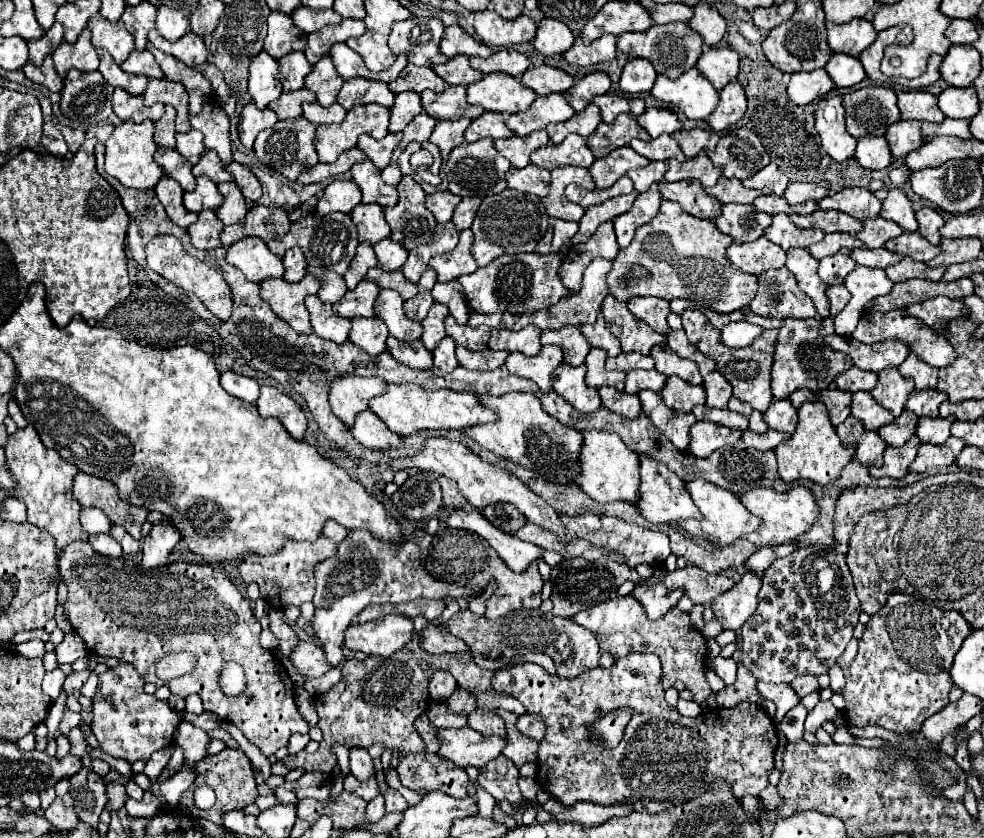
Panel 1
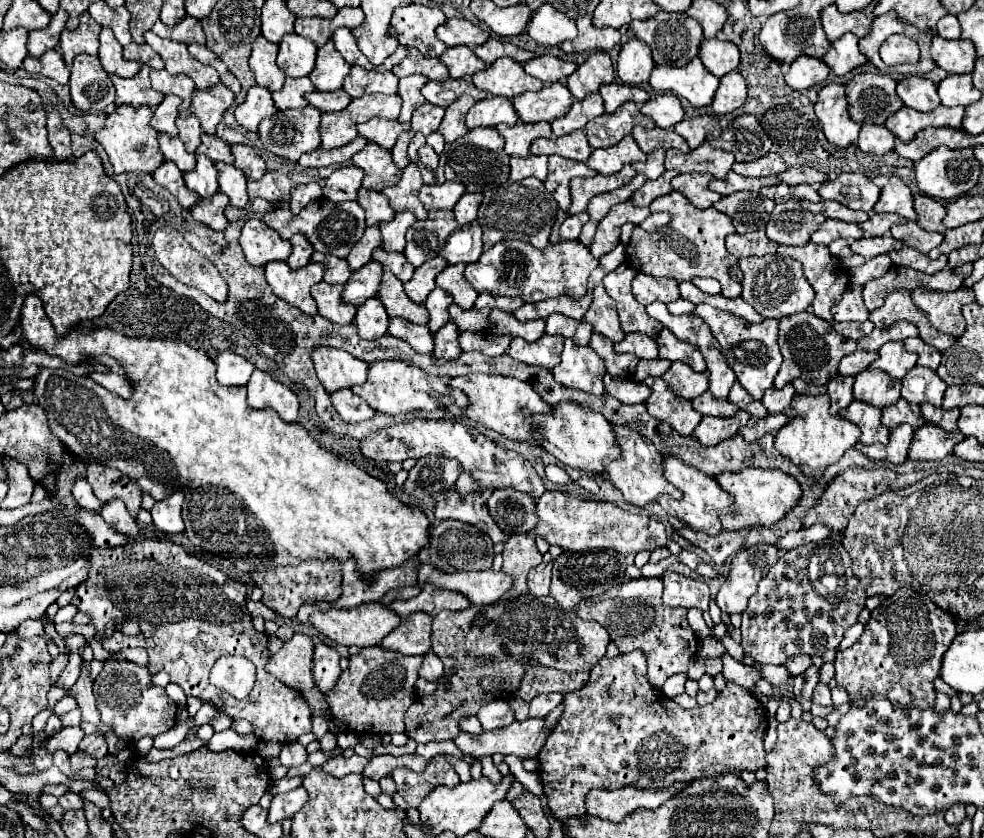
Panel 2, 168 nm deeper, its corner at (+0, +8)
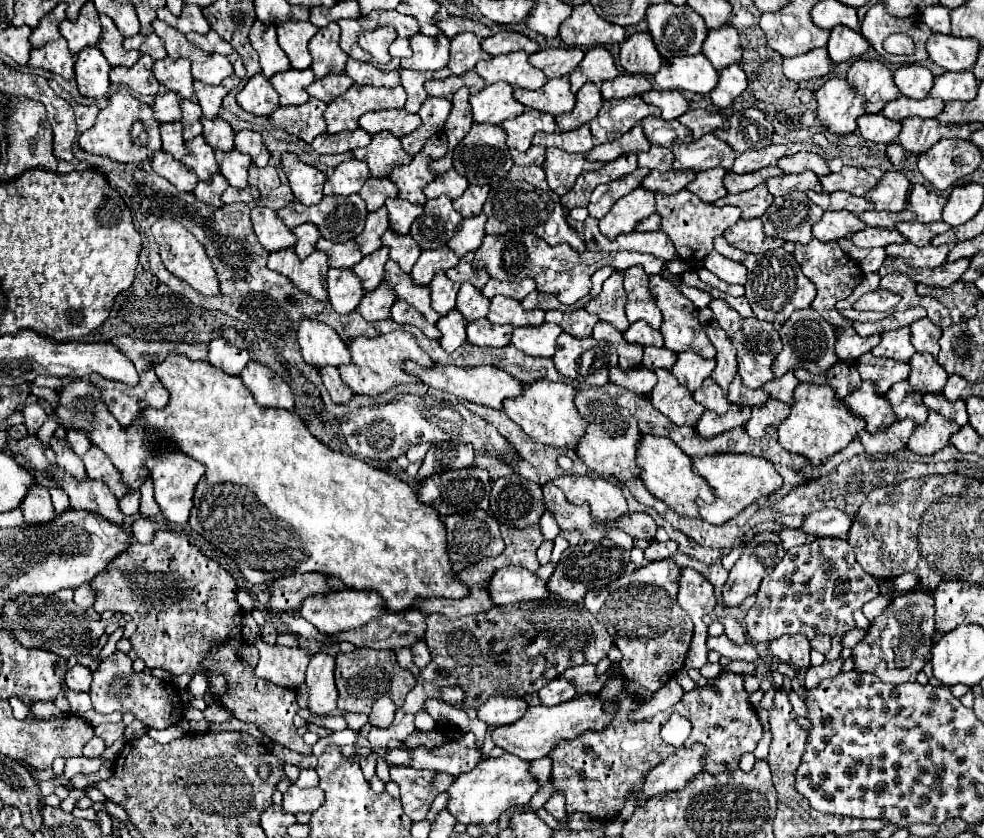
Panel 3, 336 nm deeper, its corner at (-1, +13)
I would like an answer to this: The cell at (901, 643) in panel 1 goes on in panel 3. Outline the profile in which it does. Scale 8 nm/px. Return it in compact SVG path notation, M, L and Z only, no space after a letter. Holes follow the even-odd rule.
M910 593L894 597L890 607L874 619L868 635L862 643L854 647L856 669L864 673L874 673L888 683L908 683L916 681L916 675L924 669L930 659L930 649L934 645L934 597L930 593Z

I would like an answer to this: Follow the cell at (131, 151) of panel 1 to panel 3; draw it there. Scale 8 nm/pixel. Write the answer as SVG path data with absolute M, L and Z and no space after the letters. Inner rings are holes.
M118 89L108 97L108 105L100 109L92 129L80 135L80 147L92 155L104 155L118 163L138 163L152 157L160 145L160 123L152 117L152 107L134 99L126 89Z

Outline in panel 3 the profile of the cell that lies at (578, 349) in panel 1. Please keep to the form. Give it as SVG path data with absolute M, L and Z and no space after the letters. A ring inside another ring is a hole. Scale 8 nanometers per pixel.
M576 309L576 311L570 311L570 313L564 313L564 311L548 311L546 313L546 323L556 323L566 333L570 333L578 339L590 337L596 321L598 321L598 317L590 315L586 309Z

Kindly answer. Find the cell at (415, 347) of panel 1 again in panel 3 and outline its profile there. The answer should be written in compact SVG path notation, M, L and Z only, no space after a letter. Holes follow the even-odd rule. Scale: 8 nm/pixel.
M398 299L394 305L392 305L392 319L400 325L414 325L418 329L422 329L422 333L426 333L426 337L430 339L440 339L440 331L436 325L430 325L422 313L418 313L414 307L406 305L406 301Z

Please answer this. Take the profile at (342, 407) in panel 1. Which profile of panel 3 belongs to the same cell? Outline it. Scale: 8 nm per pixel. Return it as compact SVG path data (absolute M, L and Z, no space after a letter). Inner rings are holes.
M300 319L296 341L300 345L300 353L306 363L314 367L322 365L348 365L350 363L350 351L346 343L338 337L338 333L316 321L316 319Z

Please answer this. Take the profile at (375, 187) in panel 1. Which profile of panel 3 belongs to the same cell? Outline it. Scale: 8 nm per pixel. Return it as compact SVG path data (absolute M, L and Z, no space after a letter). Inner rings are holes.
M380 131L372 135L372 143L352 151L358 161L368 163L372 177L388 177L394 167L406 165L412 161L400 143L400 137L392 135L390 131Z

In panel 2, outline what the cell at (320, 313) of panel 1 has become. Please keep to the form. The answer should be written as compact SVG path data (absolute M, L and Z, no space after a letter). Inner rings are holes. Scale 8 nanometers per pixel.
M319 282L313 286L311 294L317 302L319 314L335 324L351 324L355 318L355 306L341 302L343 286L329 286L327 282Z

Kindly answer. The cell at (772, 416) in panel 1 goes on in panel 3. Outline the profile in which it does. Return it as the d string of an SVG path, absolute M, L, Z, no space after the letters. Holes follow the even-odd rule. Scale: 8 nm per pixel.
M790 371L790 373L786 373L786 375L778 377L778 379L772 379L772 381L764 383L762 389L764 389L770 397L774 397L774 399L778 399L778 401L782 401L782 403L792 405L792 393L794 393L794 387L796 387L796 385L798 385L798 379L796 379L794 373Z

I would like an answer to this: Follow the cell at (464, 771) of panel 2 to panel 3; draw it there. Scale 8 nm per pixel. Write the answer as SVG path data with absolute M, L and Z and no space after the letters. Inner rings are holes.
M420 711L416 717L414 717L414 725L422 731L422 733L430 733L436 725L436 721L426 713L426 711Z

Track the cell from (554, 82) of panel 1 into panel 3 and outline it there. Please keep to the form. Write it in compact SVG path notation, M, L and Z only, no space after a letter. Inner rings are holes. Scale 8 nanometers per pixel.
M552 47L530 55L528 61L540 71L544 71L548 79L554 79L554 77L570 75L572 69L578 67L582 57L584 57L584 51L578 47Z

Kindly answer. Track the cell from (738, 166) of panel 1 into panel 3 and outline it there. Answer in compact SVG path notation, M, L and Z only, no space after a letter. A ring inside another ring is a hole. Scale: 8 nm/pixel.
M740 109L730 117L730 127L716 131L720 139L724 139L736 153L744 153L750 149L762 149L772 143L774 129L766 121L766 115L756 109Z

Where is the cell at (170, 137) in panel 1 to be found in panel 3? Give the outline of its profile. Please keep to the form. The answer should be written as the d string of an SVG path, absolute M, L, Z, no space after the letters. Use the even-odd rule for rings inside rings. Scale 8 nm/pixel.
M162 91L160 95L156 95L152 109L154 109L154 119L158 123L180 121L180 99L174 91Z

